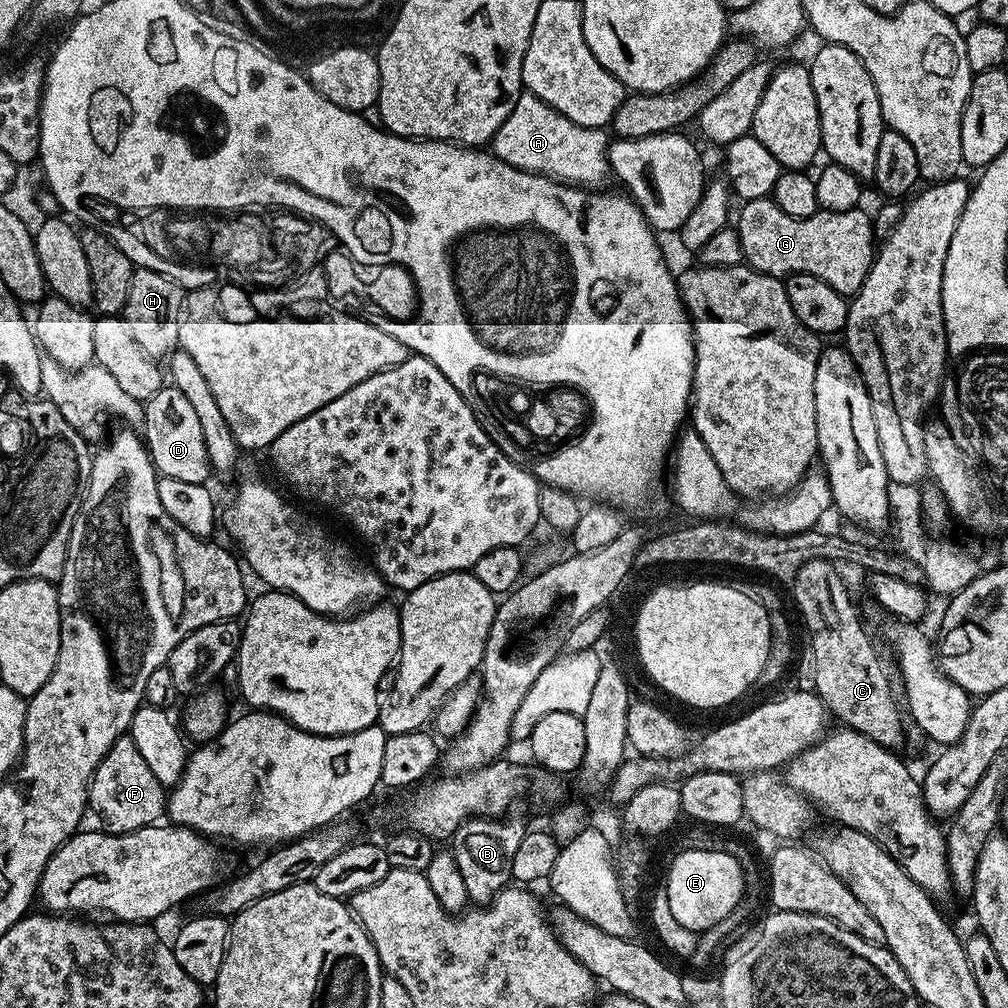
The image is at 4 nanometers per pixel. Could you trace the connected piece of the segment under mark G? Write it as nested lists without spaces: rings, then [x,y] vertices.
[[[771,198],[745,200],[742,207],[734,227],[740,235],[749,268],[781,278],[793,276],[795,272],[814,274],[814,278],[822,278],[826,286],[834,286],[846,298],[855,296],[862,282],[866,282],[866,274],[878,251],[878,237],[873,217],[867,216],[863,207],[845,212],[821,210],[810,214],[810,218],[790,218],[790,214],[778,210]]]

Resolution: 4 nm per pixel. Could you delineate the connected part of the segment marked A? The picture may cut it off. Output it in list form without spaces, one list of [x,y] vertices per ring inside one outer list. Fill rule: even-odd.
[[[521,91],[514,110],[498,126],[490,141],[490,151],[502,162],[523,172],[548,176],[552,180],[585,190],[600,190],[610,180],[608,146],[610,136],[603,128],[583,128],[570,122],[532,92]]]

